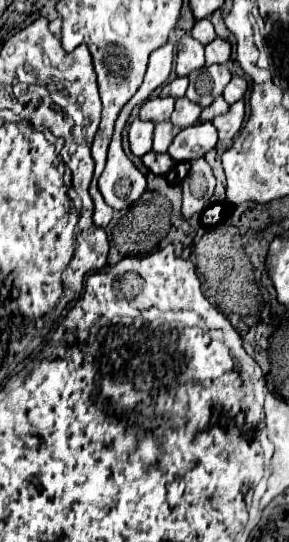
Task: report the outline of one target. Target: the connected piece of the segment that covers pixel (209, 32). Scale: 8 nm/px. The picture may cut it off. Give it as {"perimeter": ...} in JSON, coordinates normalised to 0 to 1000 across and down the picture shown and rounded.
{"perimeter":[[[709,33],[709,37],[682,37],[682,44],[668,48],[668,59],[661,59],[661,66],[668,70],[682,70],[702,85],[716,85],[723,77],[737,77],[744,74],[744,55],[737,55],[737,44],[723,41],[723,33]]]}

